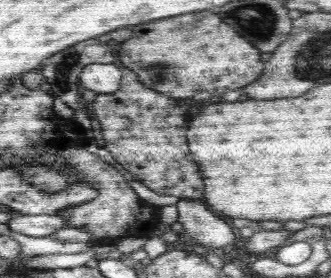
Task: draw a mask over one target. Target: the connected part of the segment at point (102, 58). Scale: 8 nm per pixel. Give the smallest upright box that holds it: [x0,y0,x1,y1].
[43,38,115,128]

